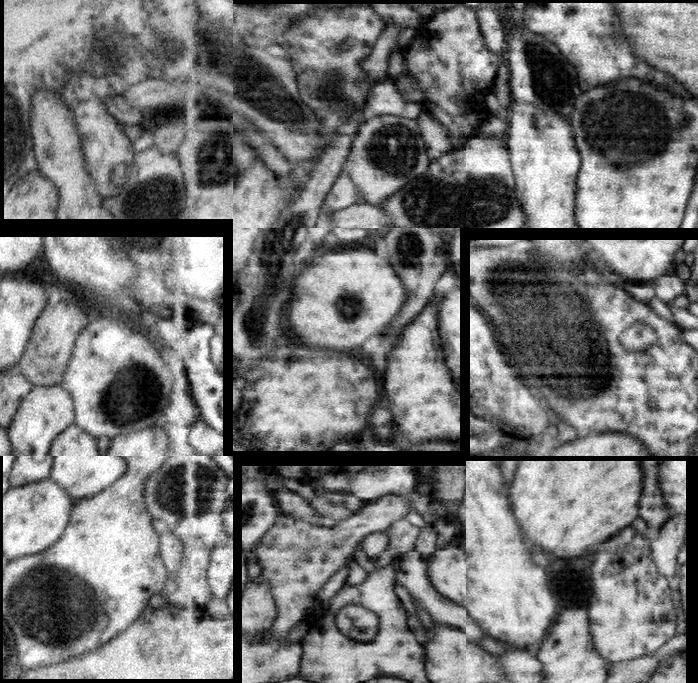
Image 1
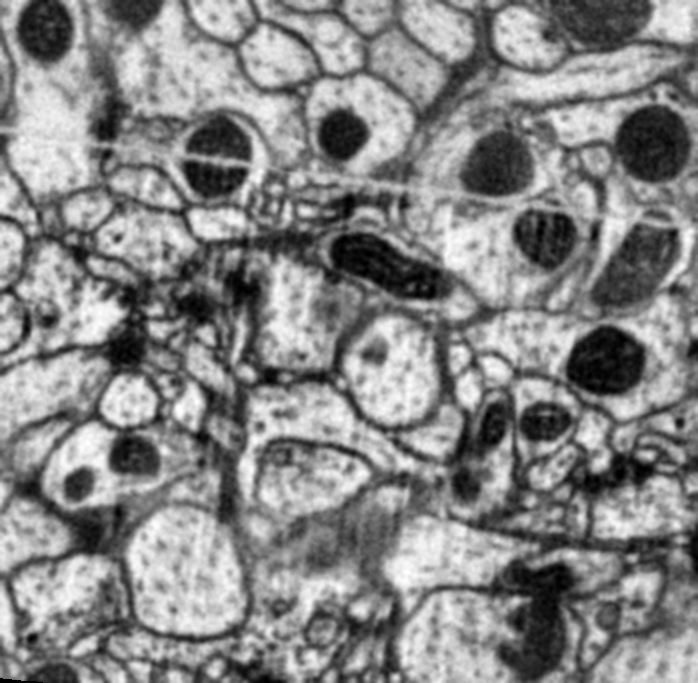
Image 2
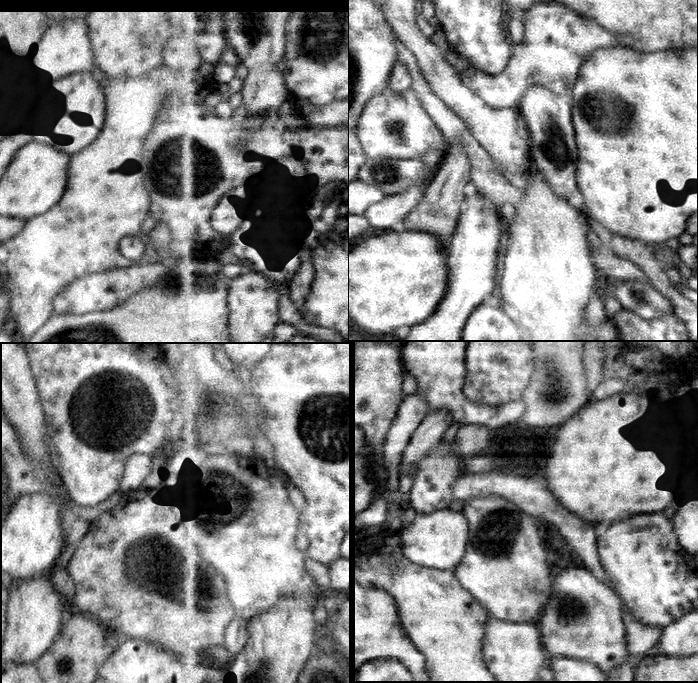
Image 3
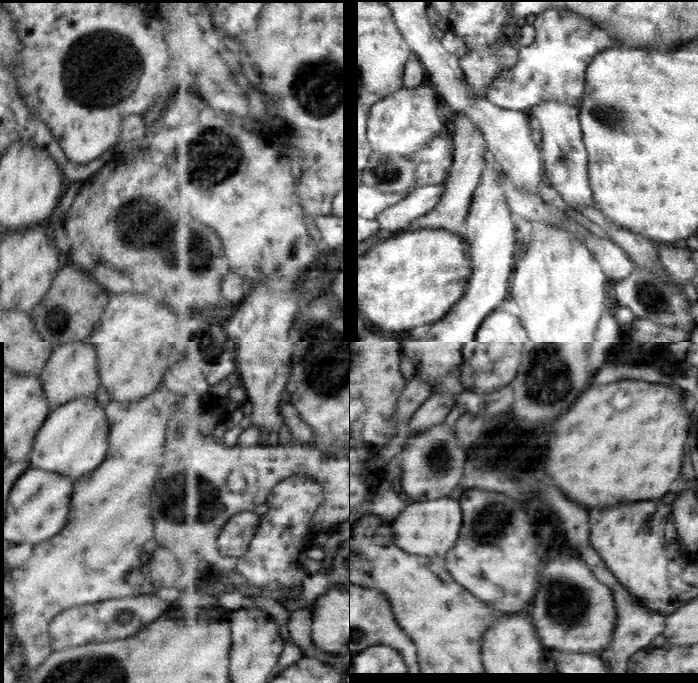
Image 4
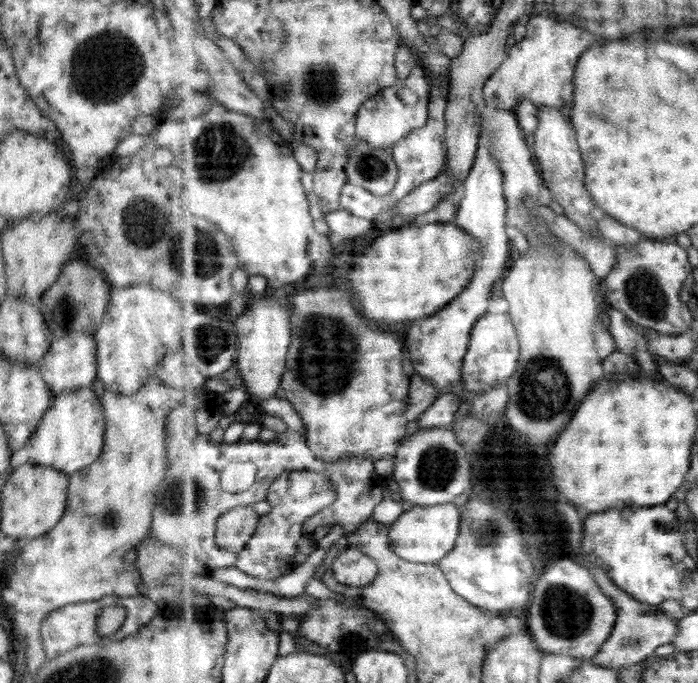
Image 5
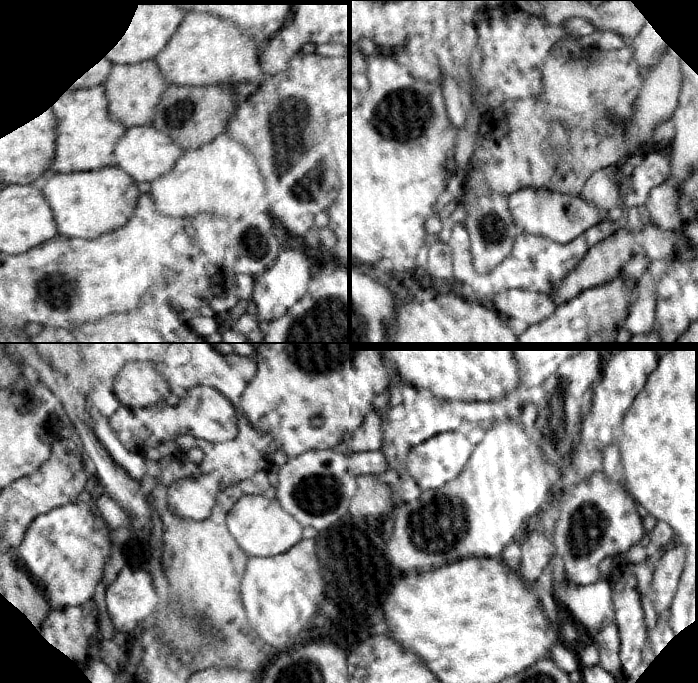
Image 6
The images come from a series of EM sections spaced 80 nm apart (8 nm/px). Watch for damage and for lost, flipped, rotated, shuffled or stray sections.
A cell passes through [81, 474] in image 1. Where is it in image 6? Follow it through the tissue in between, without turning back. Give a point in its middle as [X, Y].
[88, 204]

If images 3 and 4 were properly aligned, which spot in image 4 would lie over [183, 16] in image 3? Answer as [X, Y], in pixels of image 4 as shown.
[187, 346]

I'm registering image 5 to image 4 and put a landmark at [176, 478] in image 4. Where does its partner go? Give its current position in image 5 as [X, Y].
[173, 478]

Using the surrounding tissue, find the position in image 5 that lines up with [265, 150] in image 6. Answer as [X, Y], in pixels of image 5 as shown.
[151, 266]

